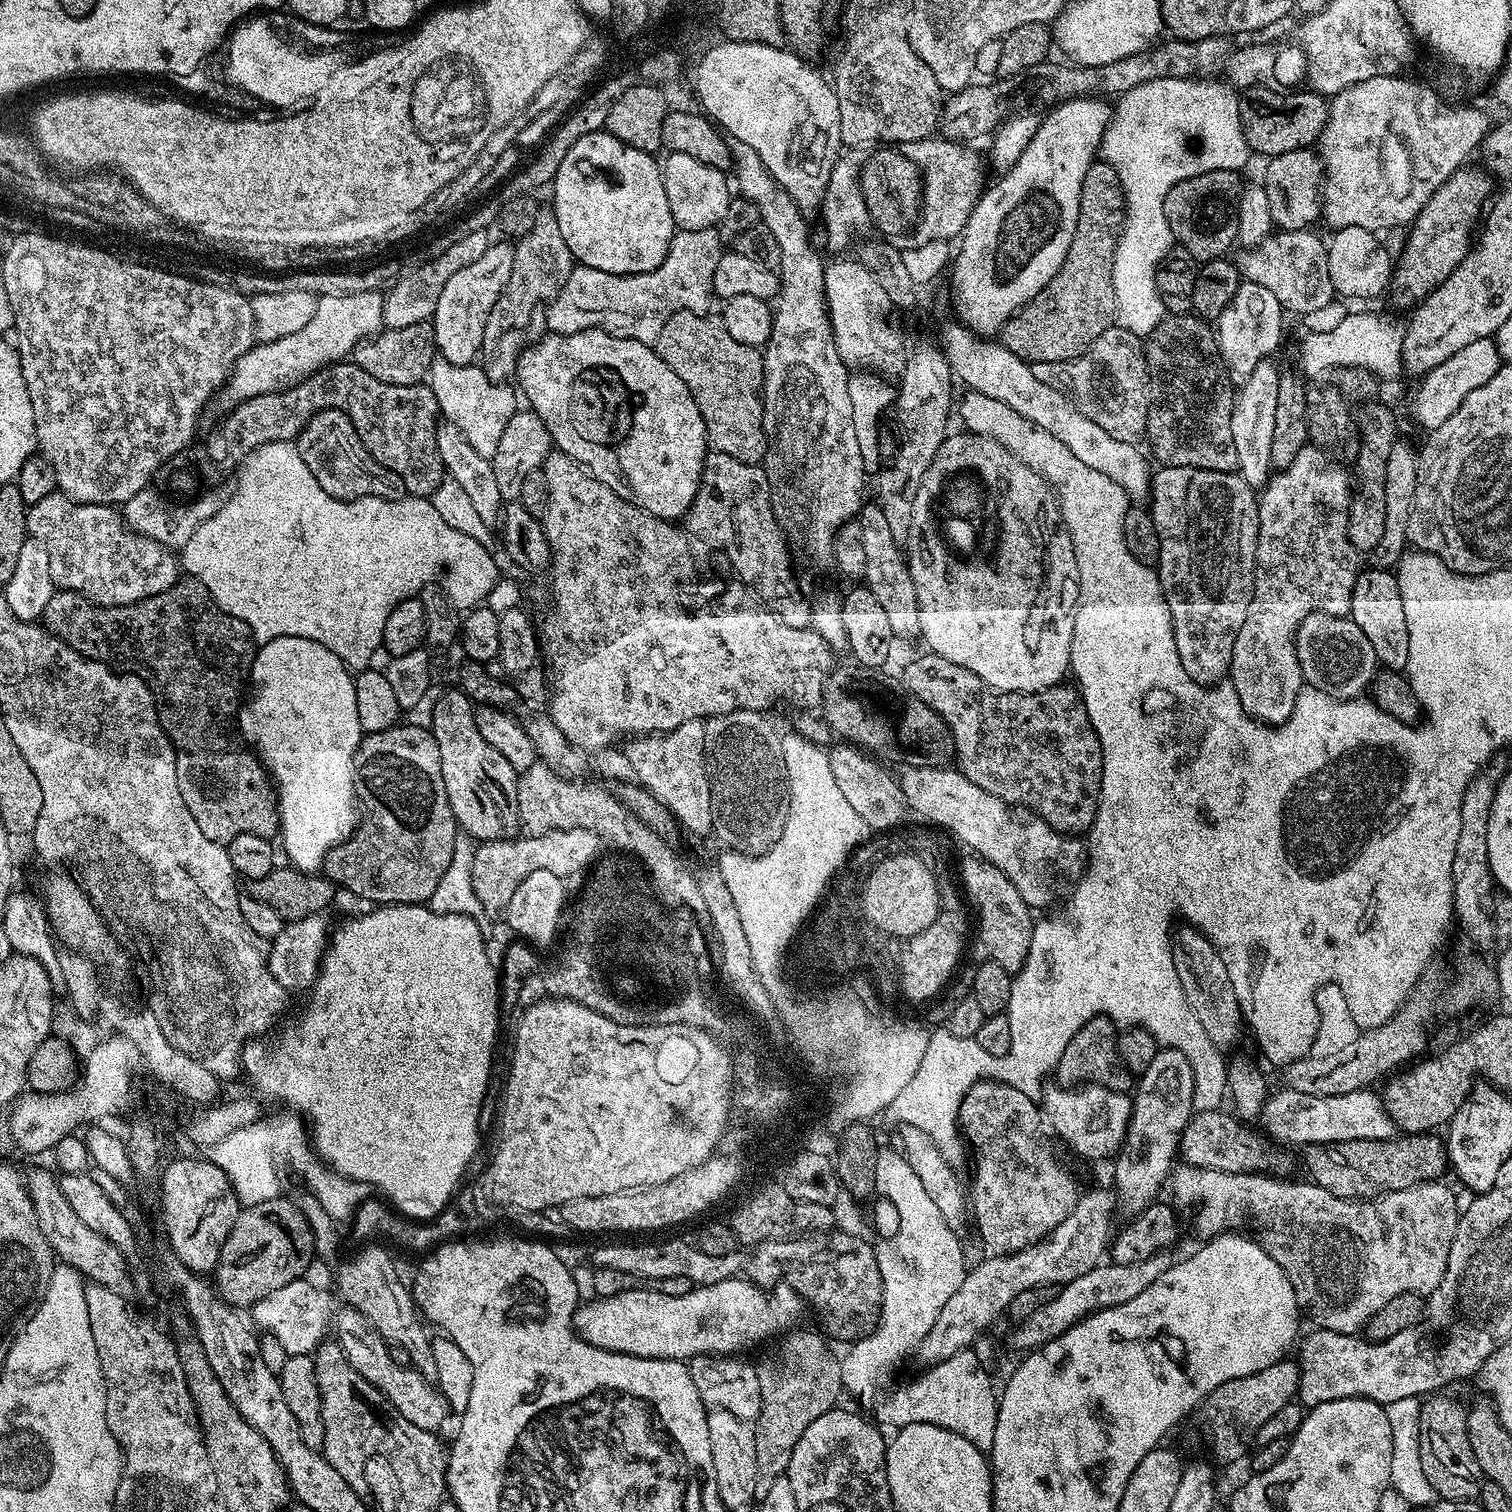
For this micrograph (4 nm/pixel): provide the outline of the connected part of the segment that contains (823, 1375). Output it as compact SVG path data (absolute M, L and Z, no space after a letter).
M792 1330L787 1334L781 1335L779 1337L777 1346L773 1352L768 1352L764 1356L764 1361L759 1361L756 1364L756 1373L758 1374L758 1386L762 1390L762 1406L760 1407L760 1415L755 1421L754 1427L756 1430L756 1449L758 1450L758 1474L760 1475L760 1480L764 1482L771 1482L777 1480L779 1476L785 1475L790 1466L790 1454L794 1454L794 1446L798 1446L798 1438L802 1438L802 1433L806 1431L806 1426L810 1426L810 1422L814 1422L814 1418L822 1418L822 1414L826 1414L831 1408L837 1407L838 1401L836 1400L840 1396L840 1392L845 1391L844 1386L844 1365L842 1363L841 1357L839 1355L835 1356L834 1353L828 1349L829 1341L825 1339L823 1335L818 1336L814 1332L796 1332L800 1330Z

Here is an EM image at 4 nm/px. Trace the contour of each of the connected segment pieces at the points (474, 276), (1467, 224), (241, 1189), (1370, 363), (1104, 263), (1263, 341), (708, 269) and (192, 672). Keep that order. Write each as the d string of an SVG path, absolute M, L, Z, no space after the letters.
M489 243L482 258L470 262L466 270L458 270L458 274L453 274L446 286L442 286L442 295L438 298L438 306L430 323L443 359L452 364L472 364L479 357L482 334L486 334L486 321L490 318L490 310L494 310L494 302L498 302L502 290L506 290L506 282L510 282L515 253L511 243Z
M1465 166L1463 168L1459 168L1454 174L1450 174L1450 178L1446 182L1442 182L1442 186L1438 186L1438 190L1434 190L1434 194L1430 197L1430 199L1428 199L1424 209L1422 209L1422 211L1416 215L1416 219L1413 220L1410 225L1410 231L1412 231L1412 233L1409 234L1408 241L1406 241L1404 244L1404 253L1402 253L1401 256L1398 256L1398 259L1395 261L1394 271L1392 274L1392 283L1390 285L1390 296L1393 296L1393 298L1396 299L1397 302L1405 308L1405 310L1411 309L1417 302L1423 300L1424 297L1429 296L1430 293L1432 293L1433 290L1436 289L1436 287L1439 286L1439 284L1441 284L1441 282L1443 282L1443 280L1446 279L1446 277L1448 277L1448 275L1466 259L1470 249L1473 247L1474 232L1472 236L1472 227L1475 226L1476 219L1478 219L1480 216L1480 207L1483 206L1484 199L1486 199L1488 195L1490 195L1489 197L1493 195L1492 184L1494 185L1494 180L1483 167L1472 167L1473 166Z
M279 1111L261 1115L254 1123L236 1130L223 1140L207 1145L204 1150L205 1159L214 1162L230 1178L241 1207L257 1205L281 1195L284 1190L283 1169L289 1164L292 1171L300 1172L303 1180L310 1184L309 1193L334 1222L349 1221L366 1196L365 1185L339 1176L327 1163L320 1160L310 1145L307 1125L302 1123L299 1113Z
M1352 312L1344 316L1333 328L1312 332L1300 344L1300 364L1303 375L1313 378L1330 371L1332 367L1360 367L1375 373L1377 377L1392 380L1405 371L1404 328L1396 325L1388 316L1376 312Z
M1099 158L1093 160L1082 182L1082 198L1078 202L1078 222L1074 230L1074 238L1070 242L1070 250L1066 250L1066 258L1058 274L1054 274L1054 278L1050 278L1050 282L1046 282L1046 286L1038 290L1034 298L1030 298L1030 302L1023 304L1009 317L998 333L1001 344L1030 365L1038 362L1062 362L1078 358L1078 354L1082 354L1090 346L1090 342L1094 342L1094 338L1102 334L1102 330L1113 327L1116 318L1116 299L1112 275L1125 215L1126 205L1122 182L1114 166Z
M1242 282L1230 298L1226 310L1214 321L1214 331L1218 345L1218 355L1224 361L1228 379L1233 385L1241 386L1254 374L1262 361L1269 359L1272 351L1284 336L1285 309L1280 307L1278 298L1266 290L1266 286Z
M716 228L706 230L679 229L662 262L649 272L633 276L610 274L583 266L573 267L566 286L548 307L548 332L558 336L578 334L582 330L601 328L616 336L625 336L643 344L655 345L662 326L675 312L709 311L714 293L714 266L722 251L722 241Z
M181 578L174 586L162 590L162 594L109 608L92 603L79 592L57 590L50 602L46 602L42 624L53 637L58 635L58 630L70 634L72 642L70 638L65 638L63 643L70 644L89 660L100 660L117 670L141 676L146 681L176 750L178 790L182 794L182 802L186 802L186 810L194 814L194 822L198 822L207 839L227 846L242 833L256 834L266 841L279 835L280 805L268 769L238 735L238 713L242 707L240 691L243 688L245 691L252 675L258 642L242 618L234 618L216 605L210 590L206 590L202 582Z

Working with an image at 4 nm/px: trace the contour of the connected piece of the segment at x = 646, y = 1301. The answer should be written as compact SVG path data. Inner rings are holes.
M743 1278L723 1280L717 1284L701 1284L693 1287L692 1291L675 1296L662 1294L652 1286L633 1286L613 1296L601 1296L594 1300L583 1301L577 1307L572 1326L590 1346L621 1352L627 1356L650 1358L651 1360L682 1360L689 1361L694 1356L730 1356L744 1354L747 1348L760 1344L763 1340L779 1337L803 1318L806 1313L804 1299L789 1286L775 1285L771 1290L759 1288Z

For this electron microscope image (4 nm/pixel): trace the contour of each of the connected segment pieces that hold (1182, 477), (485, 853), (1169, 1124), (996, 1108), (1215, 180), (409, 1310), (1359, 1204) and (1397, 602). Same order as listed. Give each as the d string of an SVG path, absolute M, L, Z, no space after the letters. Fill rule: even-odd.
M1160 466L1155 469L1152 477L1150 493L1150 511L1154 518L1154 530L1158 530L1158 575L1164 601L1170 606L1170 618L1174 630L1174 644L1178 650L1178 658L1182 670L1190 674L1194 682L1211 686L1219 684L1229 675L1234 654L1234 642L1238 638L1238 630L1242 630L1242 622L1246 622L1246 610L1250 610L1252 587L1256 577L1256 547L1258 546L1258 503L1257 493L1240 476L1239 471L1223 472L1222 470L1202 470L1201 468L1169 468Z
M581 828L554 830L544 832L540 836L524 834L511 840L485 840L476 844L472 867L474 894L478 894L482 910L489 914L503 913L514 890L518 890L518 882L522 882L526 874L534 874L534 870L550 870L550 874L571 878L578 875L583 868L584 872L597 863L601 855L600 847L602 847L600 836Z
M1160 1048L1150 1066L1135 1081L1132 1117L1128 1119L1128 1131L1112 1172L1119 1207L1124 1207L1128 1214L1142 1211L1159 1197L1156 1195L1160 1187L1163 1184L1165 1187L1173 1171L1172 1159L1177 1159L1180 1136L1193 1115L1194 1070L1190 1070L1190 1062L1178 1050Z
M979 1080L977 1084L970 1086L970 1090L964 1095L960 1103L959 1131L962 1133L967 1147L969 1149L976 1148L976 1169L972 1172L972 1188L970 1184L970 1216L974 1224L976 1220L976 1232L980 1235L981 1242L989 1248L987 1251L994 1256L1008 1256L1011 1252L1017 1252L1026 1246L1038 1243L1043 1236L1052 1233L1054 1226L1058 1226L1058 1222L1063 1222L1066 1214L1070 1214L1070 1210L1074 1210L1074 1206L1081 1197L1081 1193L1076 1192L1075 1178L1056 1161L1055 1154L1048 1149L1048 1144L1044 1141L1043 1134L1040 1133L1042 1113L1037 1101L1032 1101L1022 1089L1023 1087L1014 1084L1003 1084L1000 1080Z
M1210 170L1180 180L1166 194L1164 213L1179 247L1190 250L1197 262L1221 259L1237 243L1238 206L1242 191L1240 172Z
M372 1242L361 1247L361 1252L353 1254L340 1264L336 1272L335 1291L349 1308L358 1310L372 1325L375 1335L389 1345L397 1344L406 1349L411 1367L430 1381L436 1380L433 1337L424 1329L425 1321L412 1301L412 1294L406 1280L400 1277L392 1256L379 1243Z
M1181 1163L1171 1177L1170 1188L1172 1184L1177 1205L1200 1200L1196 1228L1204 1238L1223 1236L1229 1230L1260 1232L1259 1244L1282 1266L1286 1278L1290 1278L1296 1301L1307 1319L1309 1316L1313 1325L1326 1330L1359 1333L1390 1298L1407 1292L1430 1294L1442 1282L1461 1214L1461 1209L1456 1208L1455 1194L1444 1182L1419 1184L1373 1200L1347 1200L1311 1182L1283 1184L1280 1180L1283 1179L1272 1174L1223 1172Z
M1365 567L1352 587L1350 618L1374 646L1377 661L1385 669L1404 672L1410 658L1410 630L1406 626L1406 606L1402 606L1402 590L1398 590L1395 571Z

